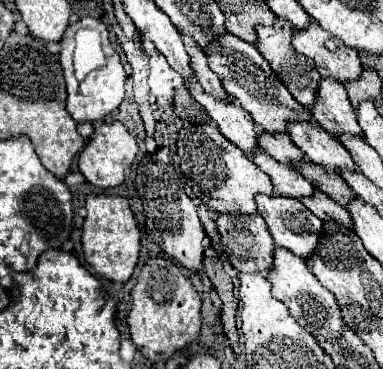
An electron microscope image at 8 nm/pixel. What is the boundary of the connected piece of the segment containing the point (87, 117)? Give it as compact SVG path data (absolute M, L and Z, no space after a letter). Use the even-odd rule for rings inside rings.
M81 18L77 24L71 24L71 26L67 28L67 32L65 32L63 40L61 40L61 48L63 48L63 50L61 50L59 62L61 62L61 66L63 66L65 82L67 82L67 112L73 116L73 120L75 120L77 124L81 124L81 122L91 122L91 124L93 124L93 122L103 122L113 110L119 108L119 104L121 104L123 98L125 98L125 88L123 88L123 84L125 84L125 70L123 70L123 66L121 66L119 54L113 50L111 42L109 42L109 32L107 32L105 24L99 22L99 20L95 20L95 18ZM89 26L101 30L101 36L103 36L103 50L107 52L107 66L105 66L103 70L99 70L99 72L89 74L83 82L77 82L75 76L73 76L73 60L71 60L71 58L73 58L73 34L75 34L79 28L89 28Z

